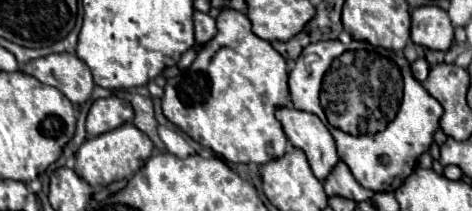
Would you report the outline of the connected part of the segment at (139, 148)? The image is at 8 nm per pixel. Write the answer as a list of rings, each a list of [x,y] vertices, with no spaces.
[[[124,123],[118,129],[112,129],[98,137],[86,139],[76,153],[74,171],[84,181],[88,181],[92,187],[104,187],[112,181],[132,177],[132,171],[138,171],[144,165],[144,159],[148,159],[148,155],[152,155],[152,149],[154,149],[152,141],[136,125]]]

